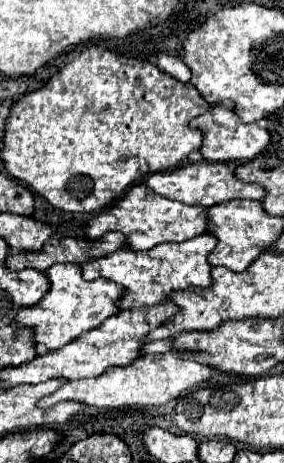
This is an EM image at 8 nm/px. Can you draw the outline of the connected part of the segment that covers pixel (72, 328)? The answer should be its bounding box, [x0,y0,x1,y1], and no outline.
[16,263,124,351]

